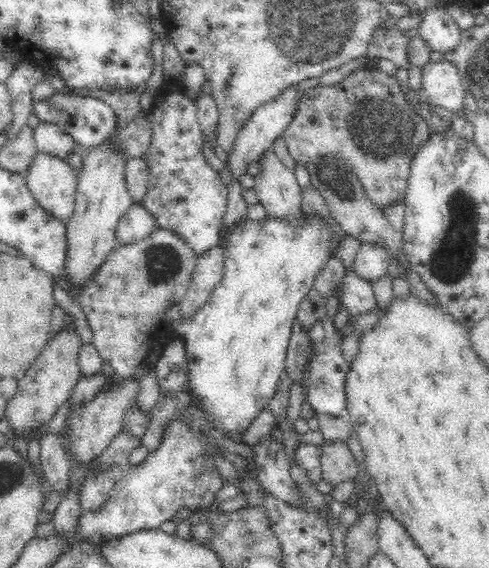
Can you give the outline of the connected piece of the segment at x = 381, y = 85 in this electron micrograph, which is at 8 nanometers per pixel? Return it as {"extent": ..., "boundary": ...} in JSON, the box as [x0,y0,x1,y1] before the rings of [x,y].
{"extent":[283,67,431,210],"boundary":[[[364,67],[351,72],[336,85],[318,84],[306,89],[292,123],[283,133],[283,140],[293,159],[305,167],[309,161],[324,156],[334,156],[346,162],[360,180],[366,197],[376,208],[383,210],[405,198],[412,160],[420,148],[426,147],[431,133],[418,107],[406,101],[406,95],[402,93],[394,75],[388,75],[378,68],[370,70]]]}

